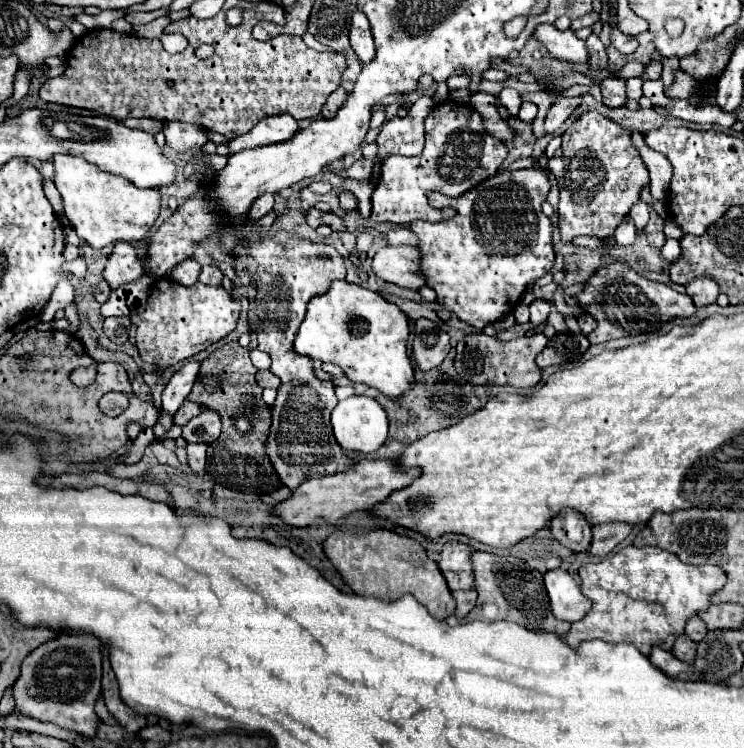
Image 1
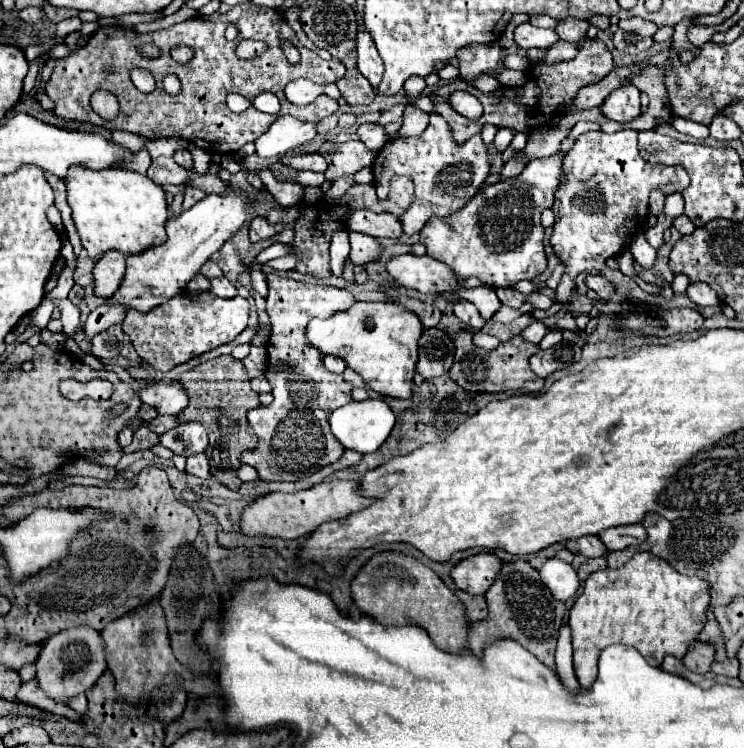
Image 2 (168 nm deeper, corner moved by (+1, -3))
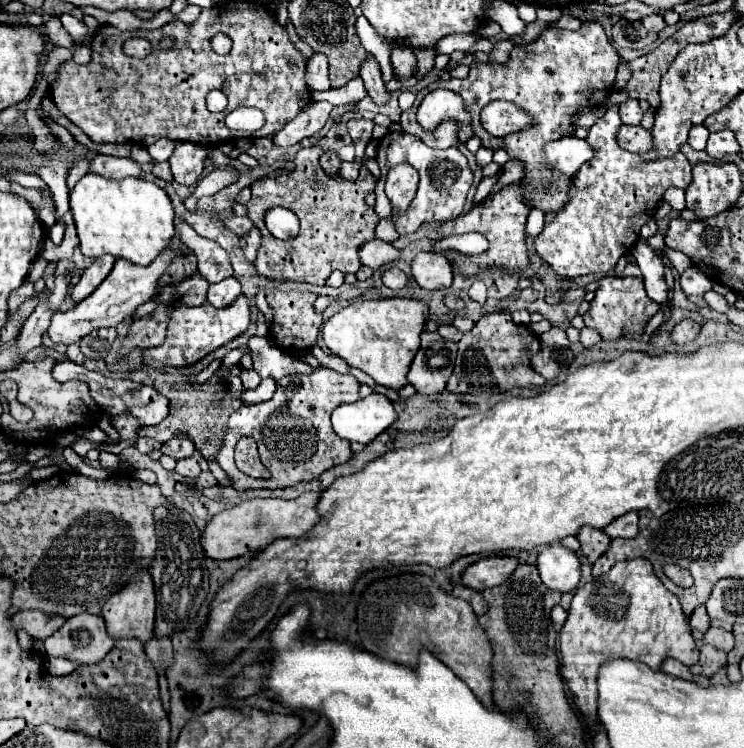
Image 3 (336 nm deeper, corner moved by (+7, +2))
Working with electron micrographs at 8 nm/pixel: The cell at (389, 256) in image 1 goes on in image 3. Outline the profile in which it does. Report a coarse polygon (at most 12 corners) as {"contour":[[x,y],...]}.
{"contour":[[418,253],[412,277],[422,289],[448,289],[454,273],[442,253]]}

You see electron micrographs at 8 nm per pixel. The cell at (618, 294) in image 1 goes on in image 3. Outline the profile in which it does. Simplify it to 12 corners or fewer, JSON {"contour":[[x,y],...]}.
{"contour":[[684,319],[672,331],[672,341],[678,345],[698,337],[700,325]]}

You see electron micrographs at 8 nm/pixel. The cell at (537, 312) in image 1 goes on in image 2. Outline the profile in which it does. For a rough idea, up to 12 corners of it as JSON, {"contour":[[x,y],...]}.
{"contour":[[638,132],[582,134],[564,154],[550,238],[580,272],[640,232],[654,188],[690,182],[646,162]]}

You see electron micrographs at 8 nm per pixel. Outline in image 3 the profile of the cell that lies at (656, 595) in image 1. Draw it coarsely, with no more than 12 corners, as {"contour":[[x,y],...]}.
{"contour":[[648,559],[576,589],[560,675],[586,731],[612,657],[660,671],[698,647]]}

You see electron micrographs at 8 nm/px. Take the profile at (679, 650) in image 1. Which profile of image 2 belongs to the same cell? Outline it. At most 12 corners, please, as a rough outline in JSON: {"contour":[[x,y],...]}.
{"contour":[[694,642],[682,658],[688,670],[706,674],[714,646]]}

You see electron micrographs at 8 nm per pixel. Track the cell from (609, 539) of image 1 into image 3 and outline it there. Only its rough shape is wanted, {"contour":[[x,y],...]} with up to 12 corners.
{"contour":[[628,511],[604,531],[614,539],[638,535],[638,513]]}

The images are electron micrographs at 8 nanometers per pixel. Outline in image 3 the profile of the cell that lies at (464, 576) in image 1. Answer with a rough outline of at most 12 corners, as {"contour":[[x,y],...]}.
{"contour":[[516,557],[482,559],[462,583],[476,591],[502,585],[518,565]]}

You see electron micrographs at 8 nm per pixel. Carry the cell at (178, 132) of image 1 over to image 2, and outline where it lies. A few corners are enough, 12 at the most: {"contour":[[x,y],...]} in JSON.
{"contour":[[178,140],[184,148],[174,152],[174,160],[184,166],[192,168],[192,154],[188,150],[186,140]]}

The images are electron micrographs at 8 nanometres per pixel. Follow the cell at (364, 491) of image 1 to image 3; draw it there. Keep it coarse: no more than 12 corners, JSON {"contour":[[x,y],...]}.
{"contour":[[320,491],[244,501],[214,515],[210,559],[256,553],[320,521]]}

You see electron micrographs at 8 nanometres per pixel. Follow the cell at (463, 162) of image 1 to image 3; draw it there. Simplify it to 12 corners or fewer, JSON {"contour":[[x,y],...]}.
{"contour":[[400,131],[380,139],[374,211],[388,219],[384,179],[406,161],[420,173],[400,235],[462,213],[472,171],[458,149]]}

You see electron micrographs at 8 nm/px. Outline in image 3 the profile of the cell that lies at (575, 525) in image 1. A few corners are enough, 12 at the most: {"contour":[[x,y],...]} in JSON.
{"contour":[[584,525],[576,537],[582,553],[594,563],[608,551],[610,537]]}

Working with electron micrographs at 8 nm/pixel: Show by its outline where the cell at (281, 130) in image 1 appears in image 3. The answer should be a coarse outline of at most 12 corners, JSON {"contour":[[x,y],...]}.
{"contour":[[308,103],[274,145],[290,147],[326,125],[332,105]]}

